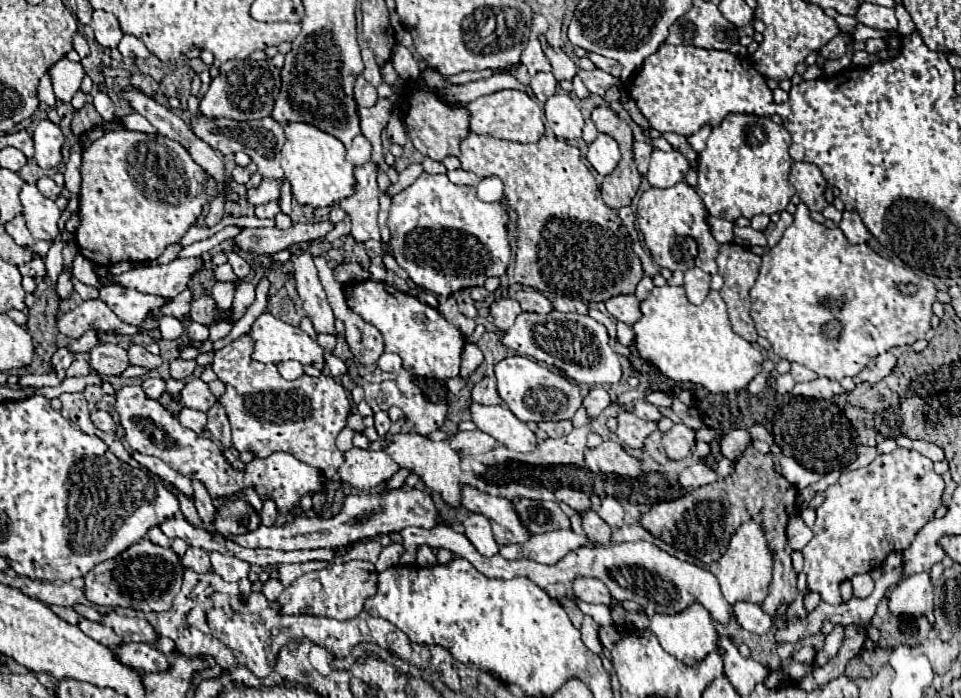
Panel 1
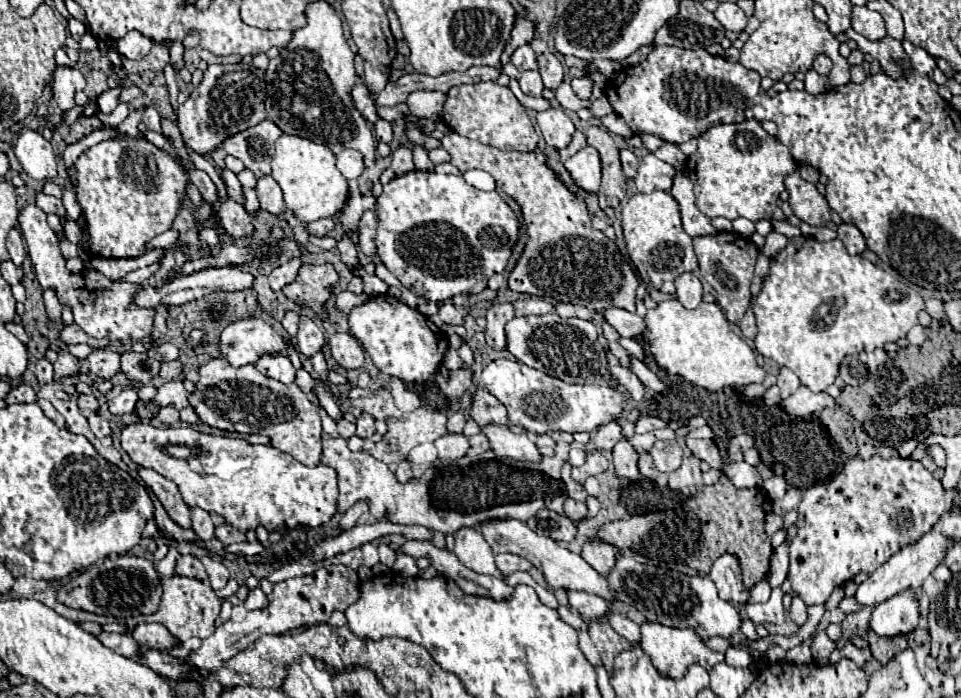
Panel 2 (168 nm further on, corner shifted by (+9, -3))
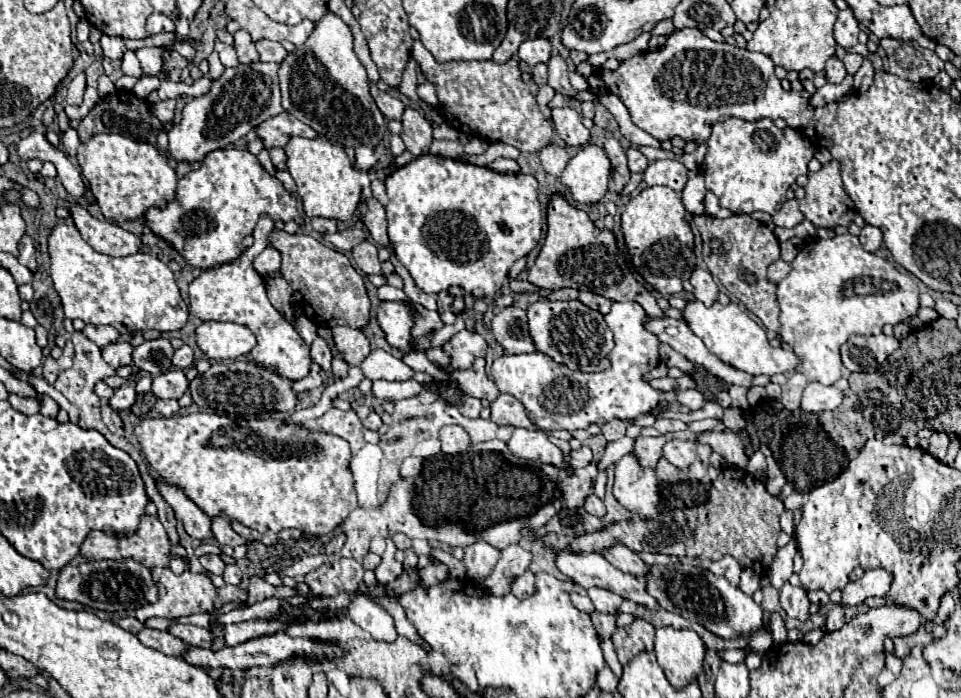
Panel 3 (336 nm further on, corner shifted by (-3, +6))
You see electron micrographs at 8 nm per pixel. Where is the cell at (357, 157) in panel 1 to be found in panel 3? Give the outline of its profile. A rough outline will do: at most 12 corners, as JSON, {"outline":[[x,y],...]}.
{"outline":[[356,147],[354,167],[370,171],[378,163],[372,147]]}

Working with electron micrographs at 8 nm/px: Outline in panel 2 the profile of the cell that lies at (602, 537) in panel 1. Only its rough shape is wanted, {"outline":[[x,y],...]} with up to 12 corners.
{"outline":[[600,538],[586,540],[582,558],[608,576],[620,550]]}

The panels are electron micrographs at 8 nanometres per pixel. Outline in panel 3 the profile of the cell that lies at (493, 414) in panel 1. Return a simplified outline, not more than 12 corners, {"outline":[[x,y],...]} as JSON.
{"outline":[[514,429],[508,449],[524,461],[566,469],[542,431]]}

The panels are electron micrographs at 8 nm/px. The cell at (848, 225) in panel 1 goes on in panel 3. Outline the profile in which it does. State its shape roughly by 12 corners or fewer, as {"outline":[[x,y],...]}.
{"outline":[[874,225],[862,227],[860,243],[876,253],[882,245],[882,231]]}

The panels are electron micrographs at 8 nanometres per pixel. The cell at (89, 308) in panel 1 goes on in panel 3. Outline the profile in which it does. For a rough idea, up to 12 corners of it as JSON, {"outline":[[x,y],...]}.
{"outline":[[86,325],[84,333],[100,349],[118,341],[108,325]]}

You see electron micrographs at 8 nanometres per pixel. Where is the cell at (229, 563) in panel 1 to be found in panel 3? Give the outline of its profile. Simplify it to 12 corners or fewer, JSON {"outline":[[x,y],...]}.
{"outline":[[226,565],[224,581],[238,585],[242,571],[238,565]]}

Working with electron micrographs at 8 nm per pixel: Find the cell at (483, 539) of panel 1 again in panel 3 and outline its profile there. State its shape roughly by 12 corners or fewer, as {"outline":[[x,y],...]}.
{"outline":[[486,541],[464,549],[466,575],[482,587],[498,557]]}

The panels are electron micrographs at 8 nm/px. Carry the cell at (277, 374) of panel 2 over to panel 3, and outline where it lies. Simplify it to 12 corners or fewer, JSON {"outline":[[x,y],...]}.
{"outline":[[270,217],[228,265],[202,271],[190,313],[256,335],[250,359],[298,381],[310,347],[274,309],[252,261],[266,249]]}

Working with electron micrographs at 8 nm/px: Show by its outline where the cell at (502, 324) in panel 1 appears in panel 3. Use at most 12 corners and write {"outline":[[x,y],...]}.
{"outline":[[504,307],[492,333],[506,353],[536,353],[526,311]]}

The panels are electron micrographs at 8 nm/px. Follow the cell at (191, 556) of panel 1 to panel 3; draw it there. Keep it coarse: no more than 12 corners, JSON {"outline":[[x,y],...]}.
{"outline":[[202,555],[200,563],[214,575],[224,573],[220,555]]}

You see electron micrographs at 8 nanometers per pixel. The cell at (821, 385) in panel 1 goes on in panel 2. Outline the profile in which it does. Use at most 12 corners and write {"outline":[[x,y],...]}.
{"outline":[[800,386],[782,400],[792,416],[810,416],[834,398],[826,392],[812,392]]}

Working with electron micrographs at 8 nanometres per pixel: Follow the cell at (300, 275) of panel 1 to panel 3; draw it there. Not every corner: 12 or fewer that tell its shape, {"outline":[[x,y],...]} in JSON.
{"outline":[[322,337],[310,345],[312,361],[332,375],[332,351]]}

